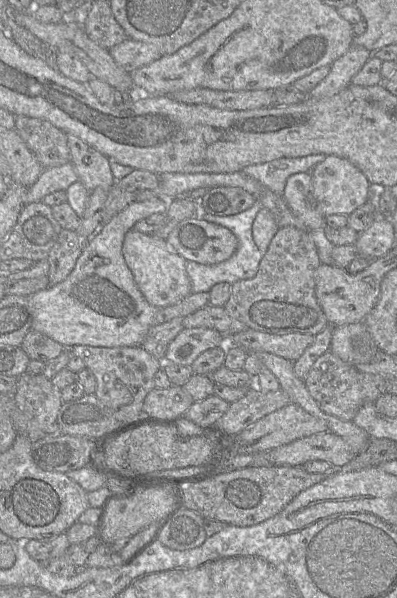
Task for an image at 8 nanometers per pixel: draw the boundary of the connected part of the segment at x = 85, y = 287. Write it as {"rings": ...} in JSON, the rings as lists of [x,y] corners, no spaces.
{"rings":[[[163,196],[142,202],[133,201],[108,223],[102,225],[90,239],[84,241],[75,268],[64,281],[28,296],[32,312],[31,329],[50,337],[65,349],[76,345],[108,348],[140,346],[149,329],[155,326],[154,319],[160,308],[149,304],[140,292],[123,257],[122,245],[125,234],[135,223],[155,213],[166,213],[168,202]]]}

